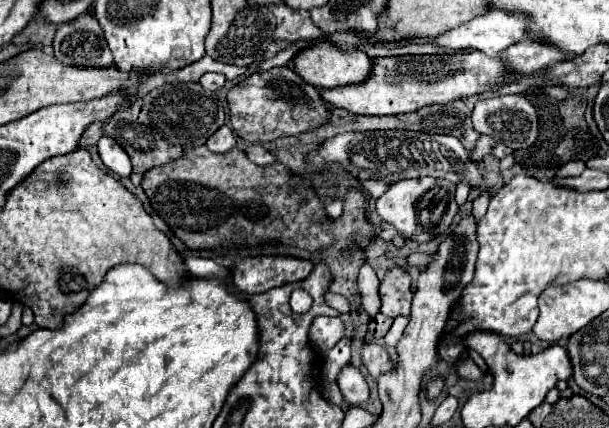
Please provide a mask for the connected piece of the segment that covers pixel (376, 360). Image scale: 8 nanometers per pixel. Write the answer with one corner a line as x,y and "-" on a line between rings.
373,342
363,344
363,348
361,348
361,362
363,362
363,366
369,370
369,374
375,380
379,380
379,376
391,372
391,368
393,368
393,362
391,362
387,350
377,346
377,344
373,344

